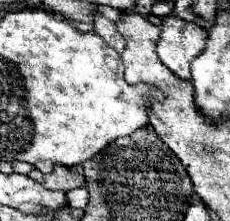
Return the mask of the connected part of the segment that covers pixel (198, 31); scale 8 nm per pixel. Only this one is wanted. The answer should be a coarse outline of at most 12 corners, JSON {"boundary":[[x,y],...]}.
{"boundary":[[163,18],[159,60],[189,80],[189,64],[205,48],[207,30]]}

